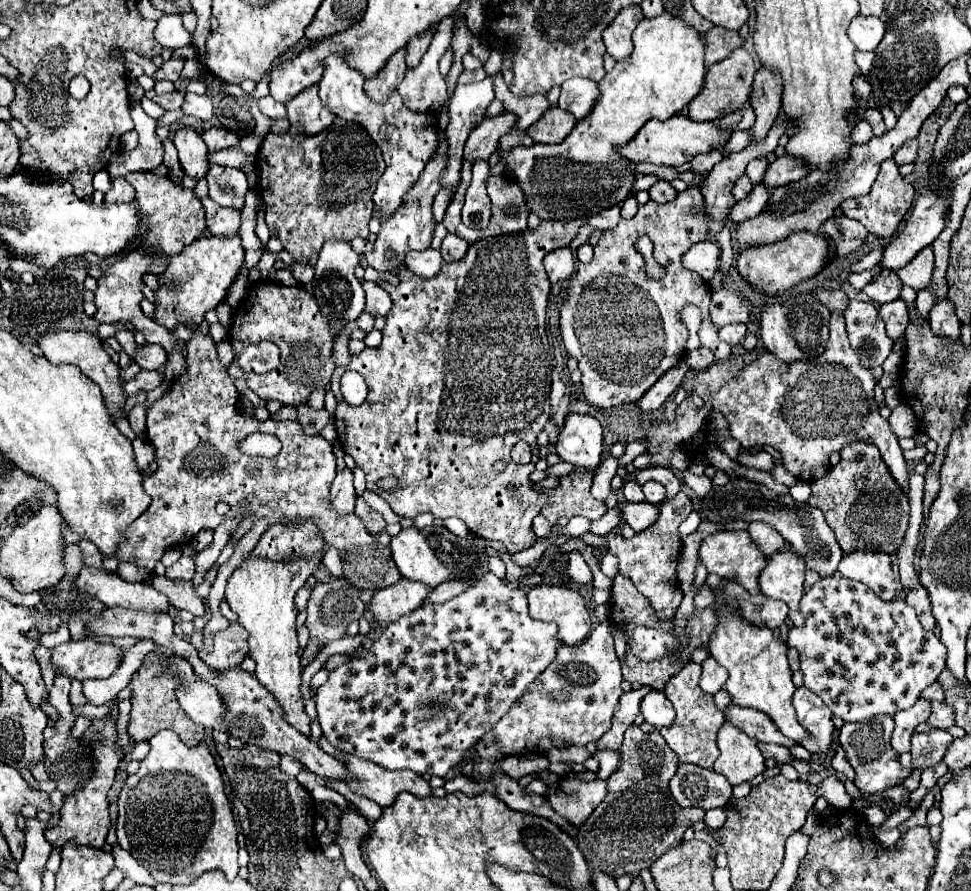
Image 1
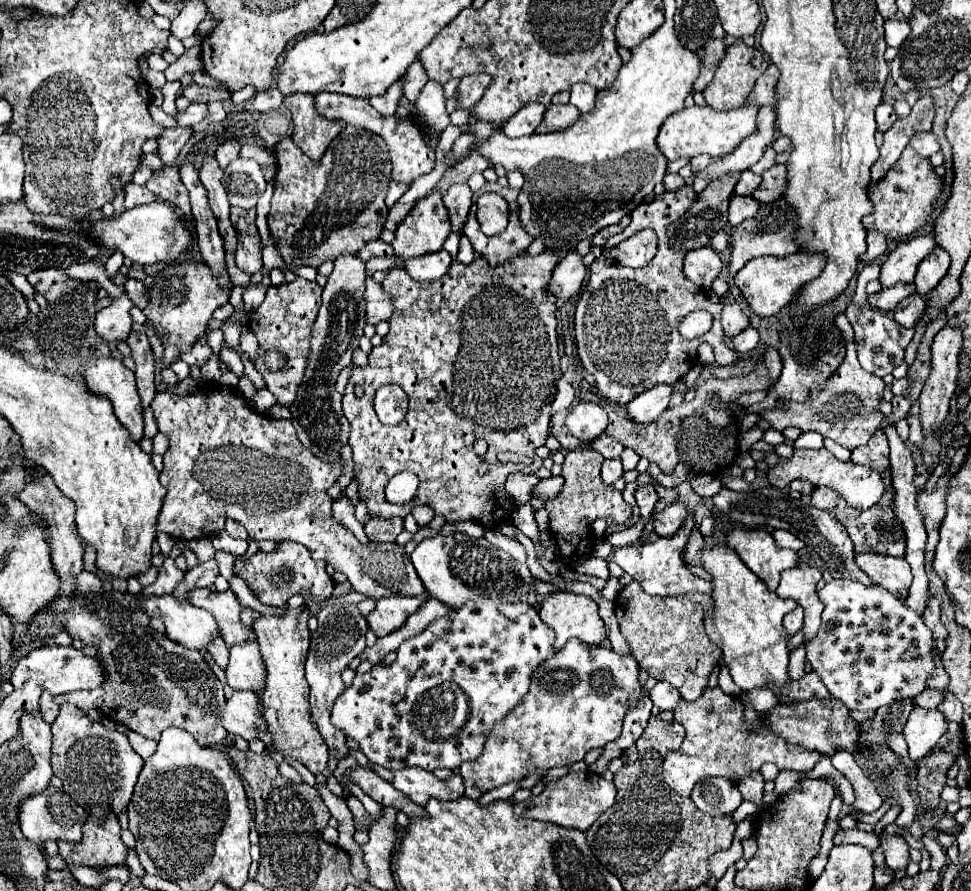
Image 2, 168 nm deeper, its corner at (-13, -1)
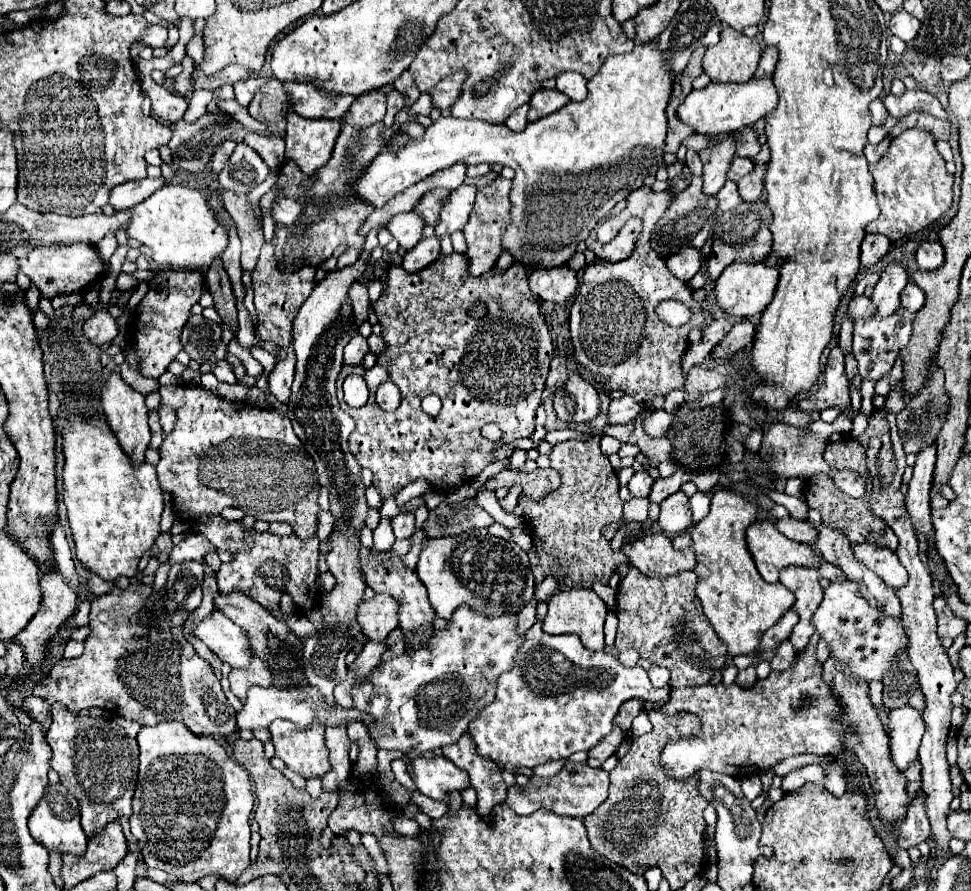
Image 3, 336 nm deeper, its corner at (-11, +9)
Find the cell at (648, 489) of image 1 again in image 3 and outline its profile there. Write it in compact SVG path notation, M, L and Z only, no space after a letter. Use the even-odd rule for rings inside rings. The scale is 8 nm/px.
M684 468L676 470L670 478L658 478L658 480L654 482L654 486L652 486L652 492L650 492L648 500L660 504L660 502L666 500L670 494L678 492L680 486L682 486L684 482L688 482L688 480L690 480L690 472L684 470Z

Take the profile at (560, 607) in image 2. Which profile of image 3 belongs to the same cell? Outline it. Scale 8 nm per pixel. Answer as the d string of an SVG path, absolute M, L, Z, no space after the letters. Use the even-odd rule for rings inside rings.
M572 588L560 590L550 596L548 600L548 616L544 618L544 632L548 634L576 634L588 650L602 650L604 648L604 620L606 620L606 604L594 590L586 588Z

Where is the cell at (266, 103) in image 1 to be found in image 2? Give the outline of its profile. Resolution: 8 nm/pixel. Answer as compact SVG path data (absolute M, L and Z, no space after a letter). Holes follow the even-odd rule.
M268 88L256 94L256 98L252 100L252 110L256 112L266 112L266 110L274 110L278 106L282 106L284 96L276 90L276 88Z

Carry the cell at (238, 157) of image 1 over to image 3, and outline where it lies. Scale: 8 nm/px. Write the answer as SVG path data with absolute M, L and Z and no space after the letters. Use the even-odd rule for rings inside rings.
M248 132L244 142L248 146L252 146L262 158L264 162L268 164L270 170L280 170L280 166L286 162L286 156L284 156L284 138L278 136L278 140L274 140L272 136L266 136L266 134L256 134L256 132Z

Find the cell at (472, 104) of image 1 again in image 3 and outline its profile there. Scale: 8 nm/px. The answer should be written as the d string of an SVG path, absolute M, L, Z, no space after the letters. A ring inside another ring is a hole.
M462 184L456 188L450 198L446 200L442 212L440 212L440 222L434 228L434 236L450 236L456 230L462 230L464 224L468 222L468 216L472 212L476 198L476 188Z

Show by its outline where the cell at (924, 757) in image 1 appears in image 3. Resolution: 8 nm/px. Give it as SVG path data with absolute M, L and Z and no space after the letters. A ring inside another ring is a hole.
M924 796L916 798L908 808L908 816L904 824L902 822L898 824L898 846L904 850L918 846L930 836L930 822L926 818L922 802L924 802Z

